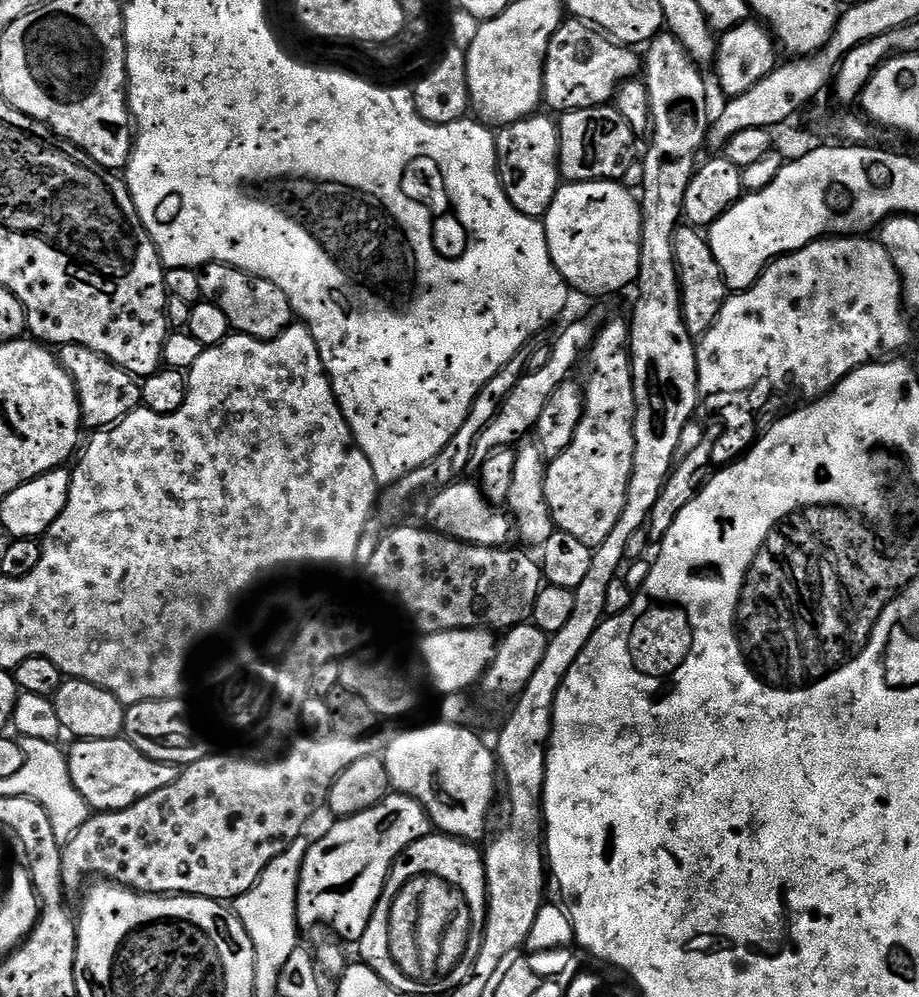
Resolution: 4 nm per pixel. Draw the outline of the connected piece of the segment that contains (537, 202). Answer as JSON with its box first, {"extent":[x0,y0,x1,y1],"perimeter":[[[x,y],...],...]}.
{"extent":[495,114,560,218],"perimeter":[[[533,114],[524,120],[507,124],[495,133],[496,173],[500,176],[506,198],[527,216],[542,218],[550,210],[560,189],[560,129],[551,115]]]}

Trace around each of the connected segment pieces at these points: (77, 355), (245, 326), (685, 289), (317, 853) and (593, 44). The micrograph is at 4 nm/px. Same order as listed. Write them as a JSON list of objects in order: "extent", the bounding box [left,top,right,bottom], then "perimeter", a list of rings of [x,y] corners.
[{"extent":[59,344,141,430],"perimeter":[[[77,344],[59,345],[60,365],[67,370],[76,387],[80,399],[80,418],[83,427],[88,430],[110,428],[130,413],[141,407],[140,384],[137,377],[122,370],[114,362],[100,356],[94,350]]]},{"extent":[199,264,294,340],"perimeter":[[[206,264],[199,269],[200,295],[212,304],[219,304],[222,314],[230,322],[232,332],[241,336],[253,336],[259,340],[272,340],[283,334],[294,322],[294,313],[286,294],[274,286],[274,282],[250,275],[228,264]]]},{"extent":[674,226,730,338],"perimeter":[[[691,226],[677,228],[674,258],[680,279],[680,297],[686,330],[690,330],[692,337],[699,338],[708,333],[718,314],[722,314],[722,306],[728,301],[730,289],[724,281],[722,266],[718,266],[703,231]]]},{"extent":[296,794,434,942],"perimeter":[[[389,794],[370,810],[337,819],[335,823],[321,840],[313,839],[308,845],[306,862],[302,862],[302,874],[298,882],[296,922],[304,930],[325,924],[332,931],[329,933],[335,934],[341,941],[358,942],[362,934],[366,934],[366,926],[370,926],[370,918],[392,872],[392,863],[414,842],[433,835],[434,829],[423,806],[414,798],[399,794]]]},{"extent":[543,19,641,114],"perimeter":[[[565,19],[554,38],[550,38],[550,46],[544,59],[543,103],[549,104],[553,108],[551,111],[556,114],[607,105],[625,80],[641,75],[641,57],[636,57],[632,52],[635,51],[631,47],[617,44],[612,37],[604,35],[582,20]]]}]

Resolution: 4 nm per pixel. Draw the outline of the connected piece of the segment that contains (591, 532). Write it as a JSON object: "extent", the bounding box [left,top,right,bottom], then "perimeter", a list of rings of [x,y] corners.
{"extent":[544,319,636,549],"perimeter":[[[609,319],[596,334],[596,339],[586,352],[588,360],[588,381],[583,381],[584,413],[578,422],[574,442],[558,459],[547,465],[544,474],[546,502],[552,515],[552,523],[566,534],[574,534],[578,542],[586,542],[590,549],[595,548],[614,530],[622,510],[626,506],[626,494],[636,461],[636,399],[634,398],[634,378],[632,377],[632,353],[630,341],[632,329],[629,321]]]}

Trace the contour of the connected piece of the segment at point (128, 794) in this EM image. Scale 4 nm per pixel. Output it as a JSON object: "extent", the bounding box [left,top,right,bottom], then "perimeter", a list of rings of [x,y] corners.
{"extent":[67,739,180,812],"perimeter":[[[77,739],[76,745],[67,749],[68,769],[70,778],[86,798],[86,802],[96,812],[117,812],[129,808],[134,802],[146,798],[146,794],[154,794],[154,790],[162,790],[162,786],[170,786],[174,778],[180,776],[180,768],[175,764],[158,762],[129,740],[82,740]]]}

